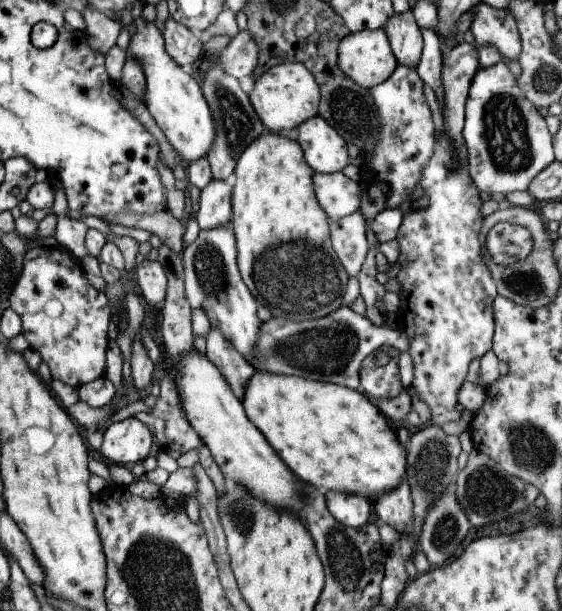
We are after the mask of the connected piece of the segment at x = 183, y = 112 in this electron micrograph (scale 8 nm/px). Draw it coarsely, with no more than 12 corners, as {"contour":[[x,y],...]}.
{"contour":[[154,21],[132,22],[140,102],[182,160],[205,158],[214,123],[199,84]]}

